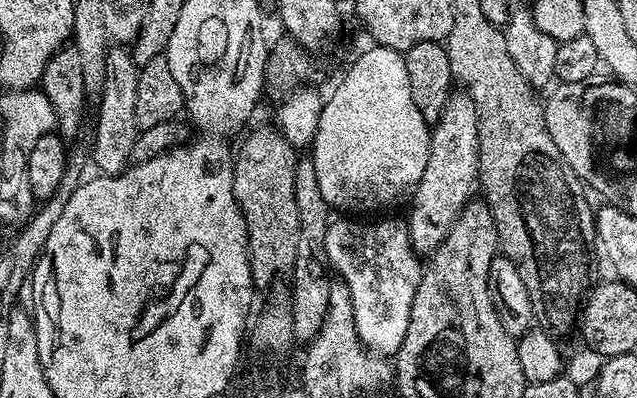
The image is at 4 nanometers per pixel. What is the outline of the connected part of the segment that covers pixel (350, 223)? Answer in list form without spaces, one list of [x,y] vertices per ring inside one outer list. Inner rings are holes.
[[[358,217],[335,218],[328,229],[328,237],[324,237],[324,245],[328,249],[333,274],[345,283],[352,297],[352,313],[360,341],[367,351],[379,357],[394,357],[408,333],[408,317],[412,317],[412,301],[416,297],[424,267],[410,240],[407,224],[382,218],[386,217],[375,218],[378,219],[375,223],[361,223]]]

